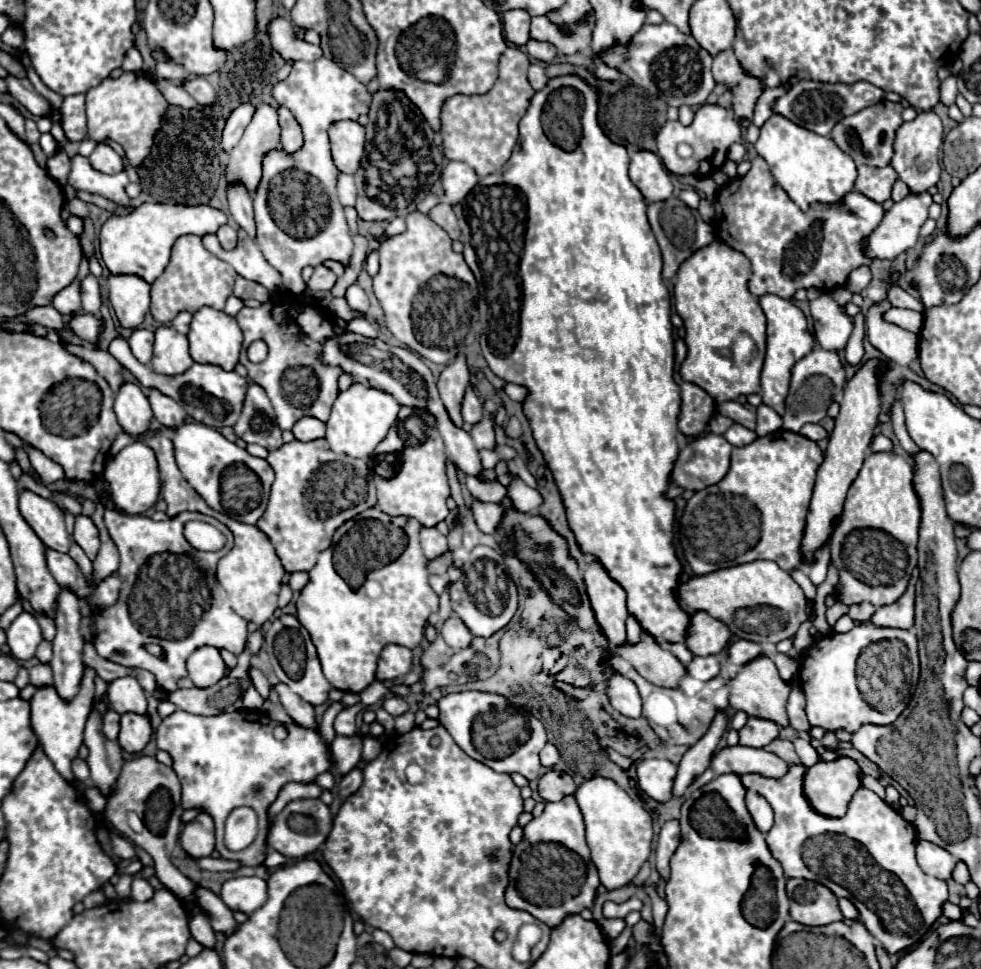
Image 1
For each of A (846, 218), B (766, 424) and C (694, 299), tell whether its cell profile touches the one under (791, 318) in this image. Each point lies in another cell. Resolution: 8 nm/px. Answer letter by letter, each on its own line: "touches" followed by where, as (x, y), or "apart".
A: touches (777, 296)
B: touches (772, 408)
C: touches (765, 343)

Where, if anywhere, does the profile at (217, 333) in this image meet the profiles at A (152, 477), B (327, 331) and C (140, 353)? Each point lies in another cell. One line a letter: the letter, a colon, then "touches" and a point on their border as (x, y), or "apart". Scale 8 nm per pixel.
A: apart
B: touches (242, 337)
C: apart

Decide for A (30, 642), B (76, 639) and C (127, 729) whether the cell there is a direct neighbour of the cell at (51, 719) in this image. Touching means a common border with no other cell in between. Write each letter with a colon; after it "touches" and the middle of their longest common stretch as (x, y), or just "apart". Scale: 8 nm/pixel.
A: apart
B: touches (75, 695)
C: apart

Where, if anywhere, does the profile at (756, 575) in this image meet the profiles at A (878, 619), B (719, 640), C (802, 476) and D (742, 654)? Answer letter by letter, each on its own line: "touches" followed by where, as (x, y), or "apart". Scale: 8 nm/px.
A: apart
B: touches (719, 620)
C: touches (747, 562)
D: touches (747, 640)

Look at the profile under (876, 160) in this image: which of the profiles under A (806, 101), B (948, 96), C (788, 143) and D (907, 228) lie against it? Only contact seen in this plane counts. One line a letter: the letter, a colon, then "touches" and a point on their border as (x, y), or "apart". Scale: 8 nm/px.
A: touches (854, 114)
B: apart
C: touches (843, 150)
D: apart

